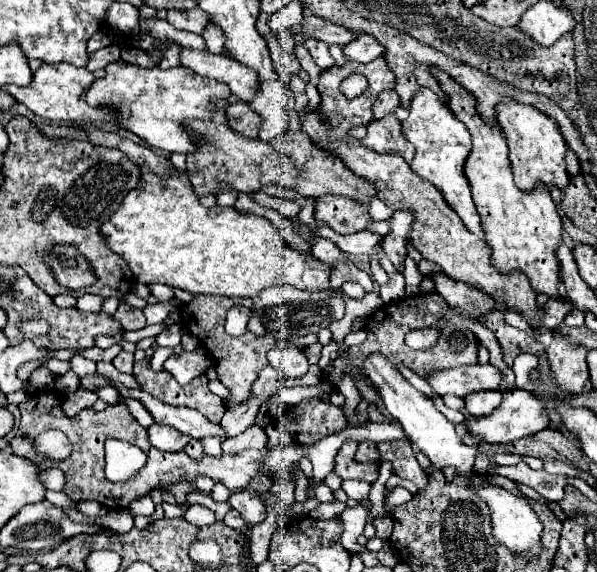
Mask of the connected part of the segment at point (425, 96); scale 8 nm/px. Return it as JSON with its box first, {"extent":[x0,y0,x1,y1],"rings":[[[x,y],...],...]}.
{"extent":[403,87,483,239],"rings":[[[419,87],[411,107],[409,107],[411,115],[403,121],[403,135],[405,139],[415,147],[415,159],[411,163],[411,169],[421,175],[423,179],[431,181],[443,195],[445,201],[457,211],[457,215],[463,219],[465,227],[479,235],[483,239],[483,231],[479,225],[479,213],[477,207],[471,199],[471,189],[469,189],[469,181],[463,173],[463,165],[465,159],[471,151],[471,137],[469,131],[465,129],[465,125],[453,115],[453,111],[441,101],[441,97],[433,91],[429,91],[427,87]]]}

